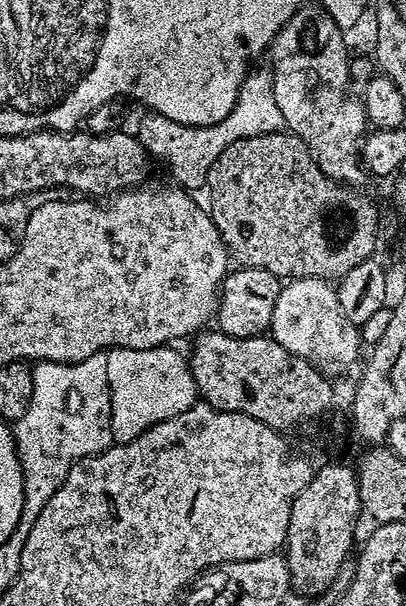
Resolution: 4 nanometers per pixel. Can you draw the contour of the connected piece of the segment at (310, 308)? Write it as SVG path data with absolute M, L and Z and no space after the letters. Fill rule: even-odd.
M316 277L289 279L280 289L278 301L274 304L274 316L269 326L270 336L287 351L311 362L317 369L333 372L348 367L362 349L359 325L348 319L342 312L335 287L327 280Z

